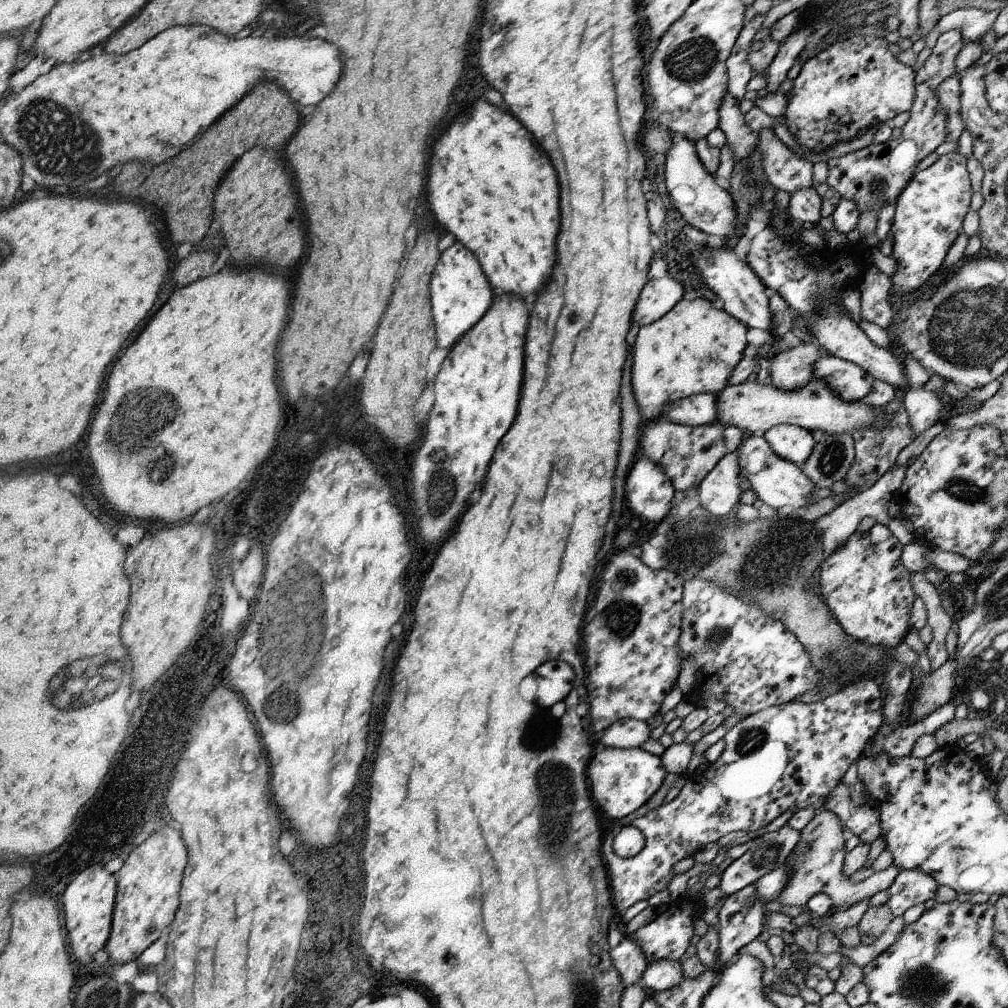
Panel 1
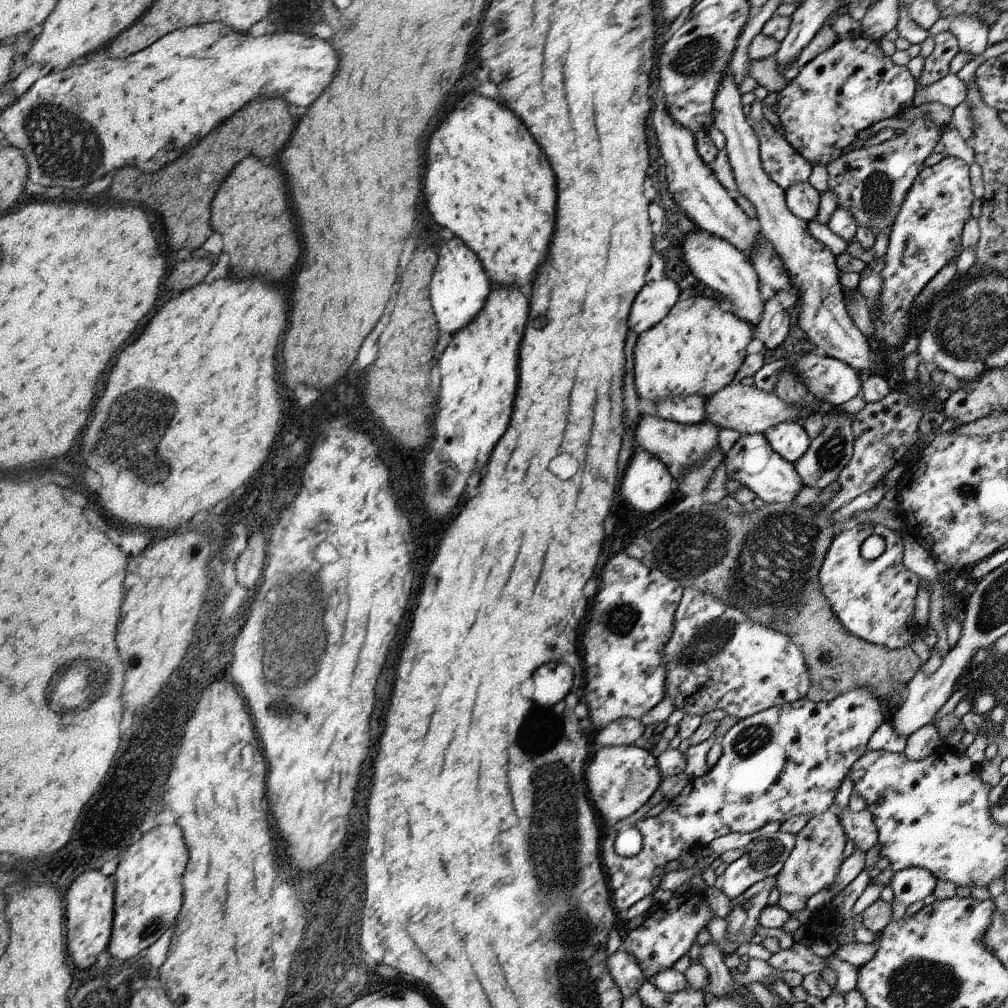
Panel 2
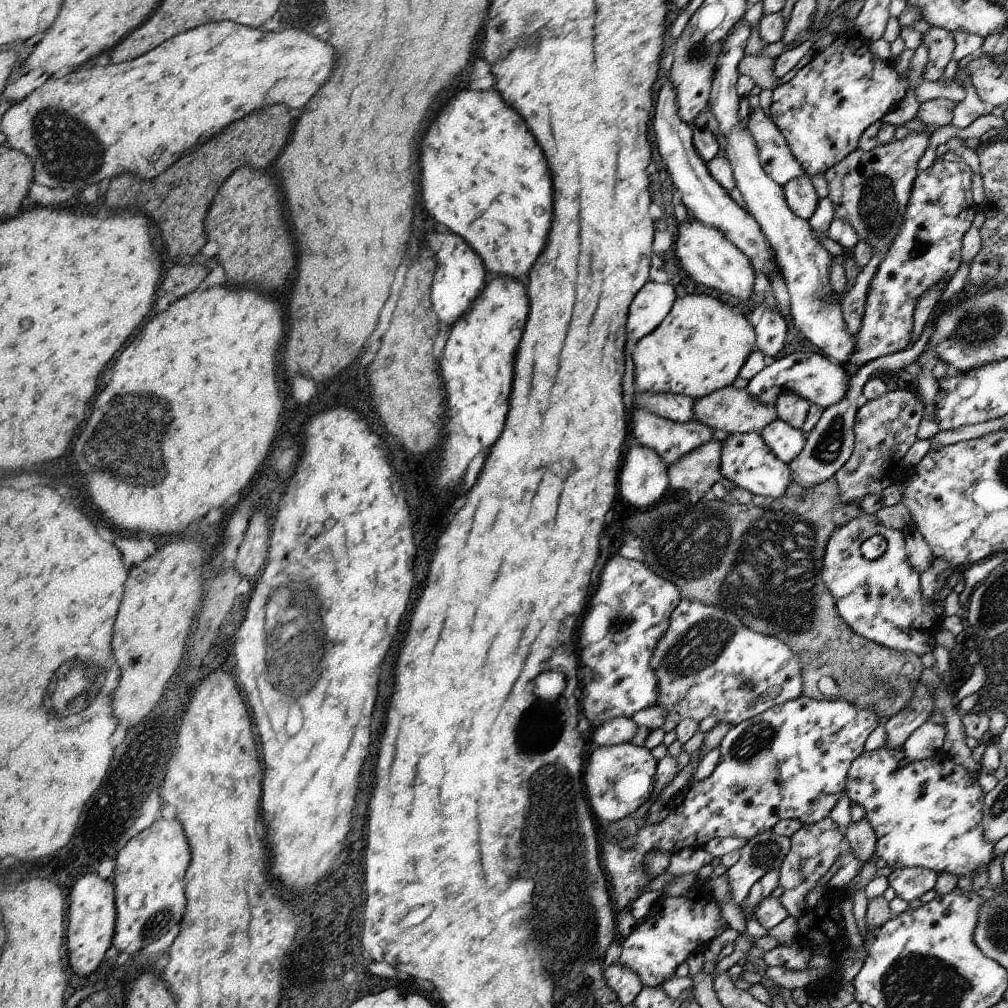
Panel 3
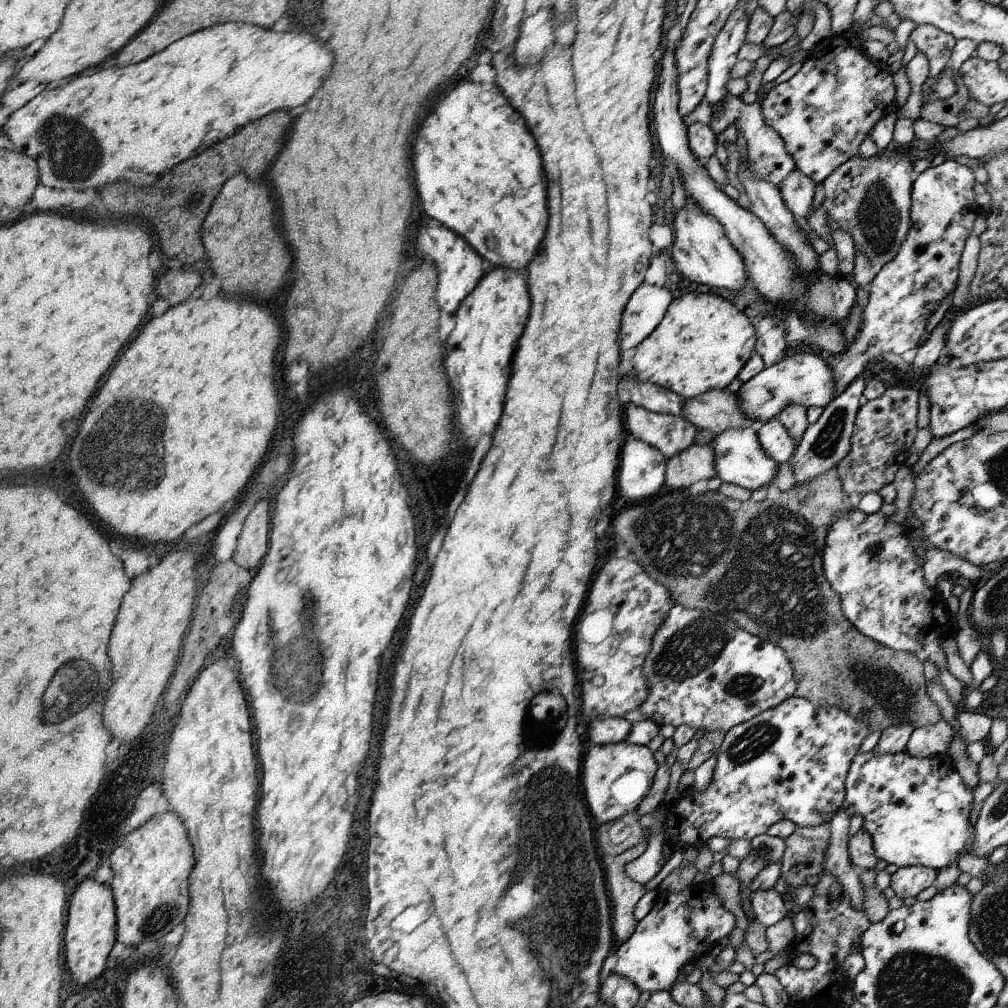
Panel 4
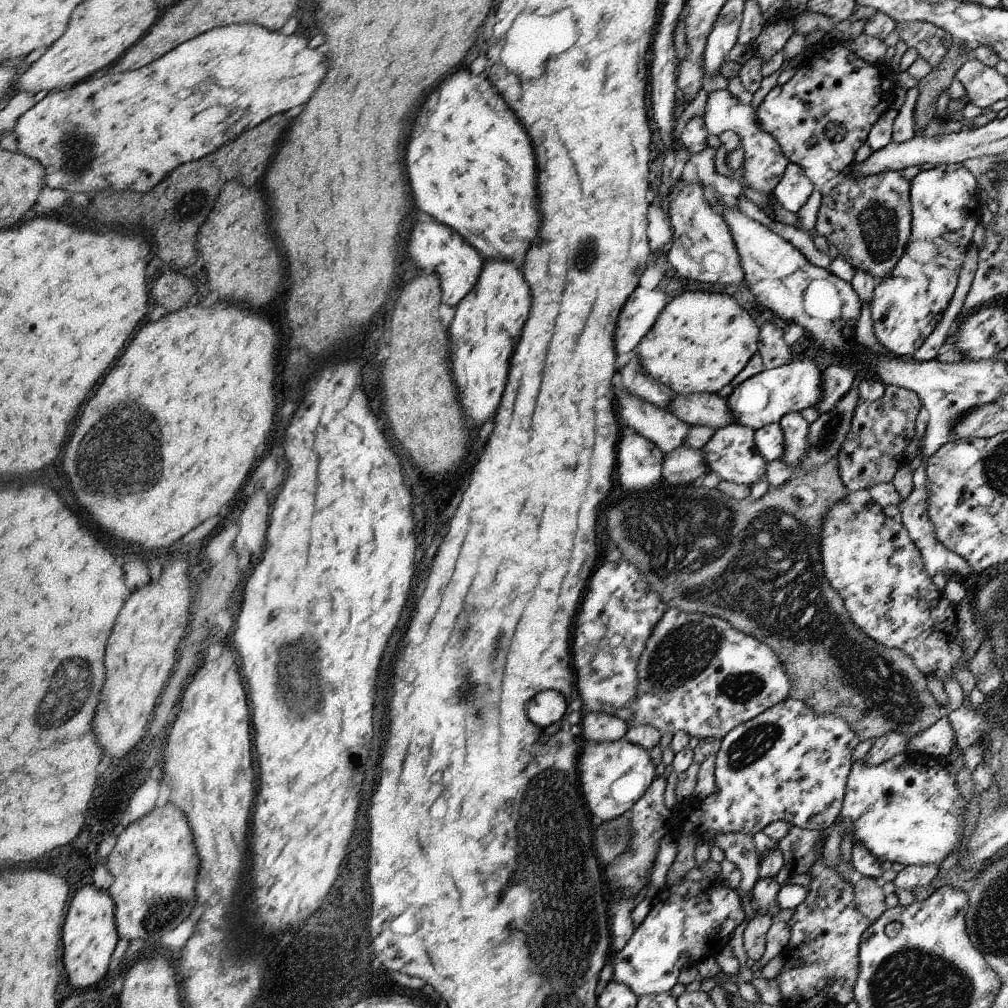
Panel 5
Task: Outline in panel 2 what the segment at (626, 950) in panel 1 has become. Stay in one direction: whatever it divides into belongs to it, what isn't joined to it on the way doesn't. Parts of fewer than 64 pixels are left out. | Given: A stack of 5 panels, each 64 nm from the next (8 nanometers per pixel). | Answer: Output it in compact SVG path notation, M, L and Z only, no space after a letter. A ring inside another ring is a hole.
M619 948L613 956L609 956L609 972L617 988L621 990L621 996L625 996L627 1000L635 996L639 988L645 984L641 966L637 966L633 956L627 954L623 948Z

